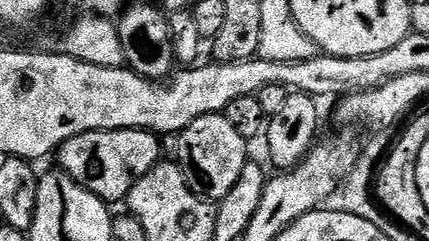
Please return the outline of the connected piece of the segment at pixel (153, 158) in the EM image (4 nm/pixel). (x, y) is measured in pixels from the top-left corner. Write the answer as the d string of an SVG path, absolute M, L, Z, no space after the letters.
M116 129L115 131L95 131L75 135L75 139L67 139L55 154L60 172L71 175L75 183L79 183L91 195L100 201L114 203L124 202L128 198L131 187L147 175L157 162L162 160L161 145L158 134L149 133L146 129Z

